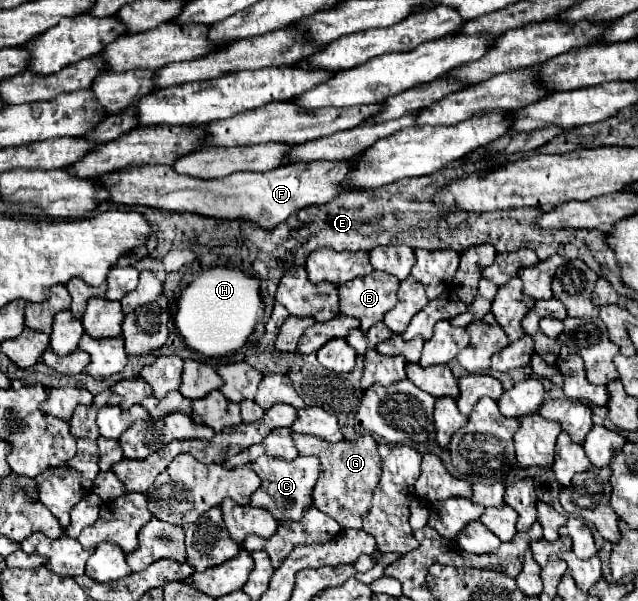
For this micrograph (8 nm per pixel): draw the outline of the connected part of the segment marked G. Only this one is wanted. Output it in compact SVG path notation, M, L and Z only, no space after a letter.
M293 431L295 447L301 455L317 455L321 459L321 473L313 489L313 507L333 517L343 529L361 529L361 517L371 509L371 493L379 483L381 457L377 443L371 435L363 435L357 441L329 443L315 435L303 435Z

